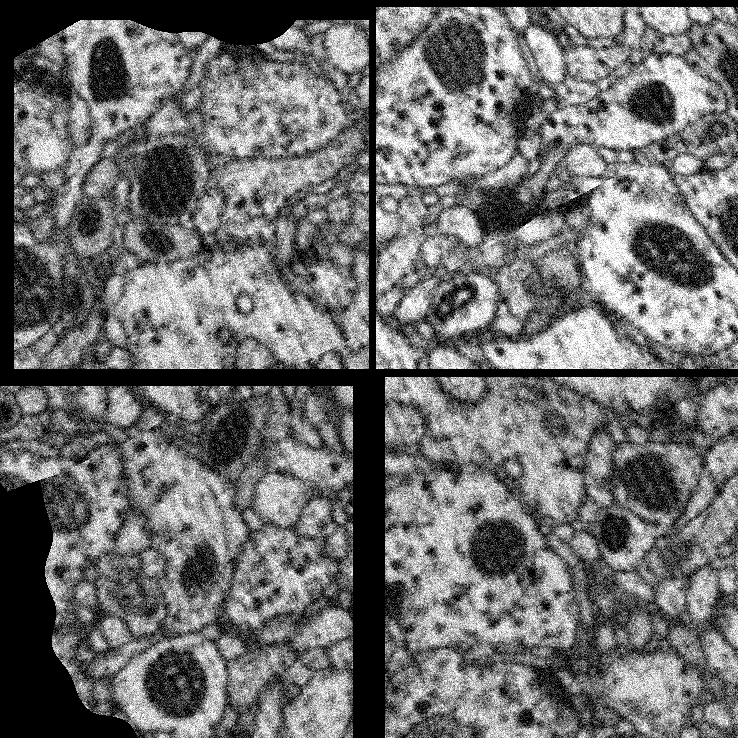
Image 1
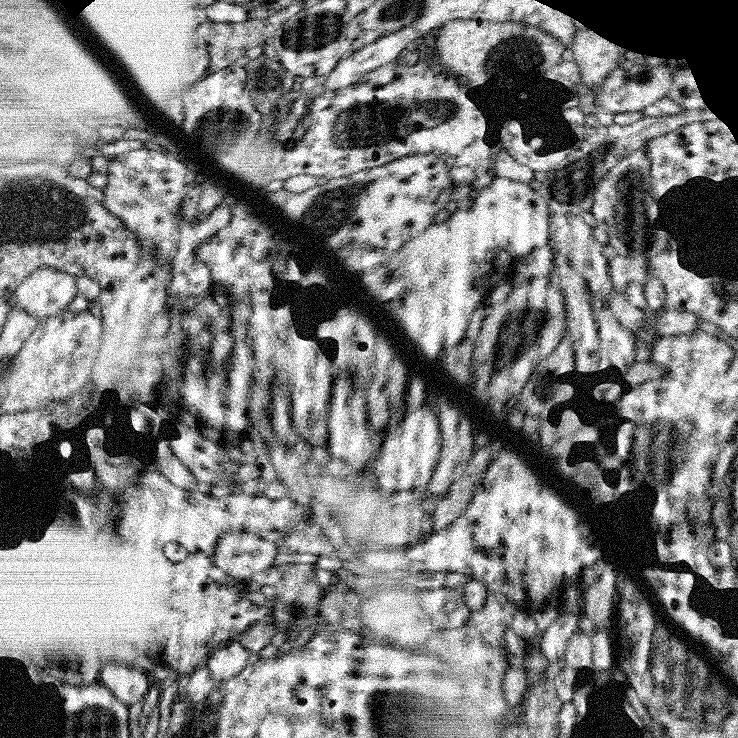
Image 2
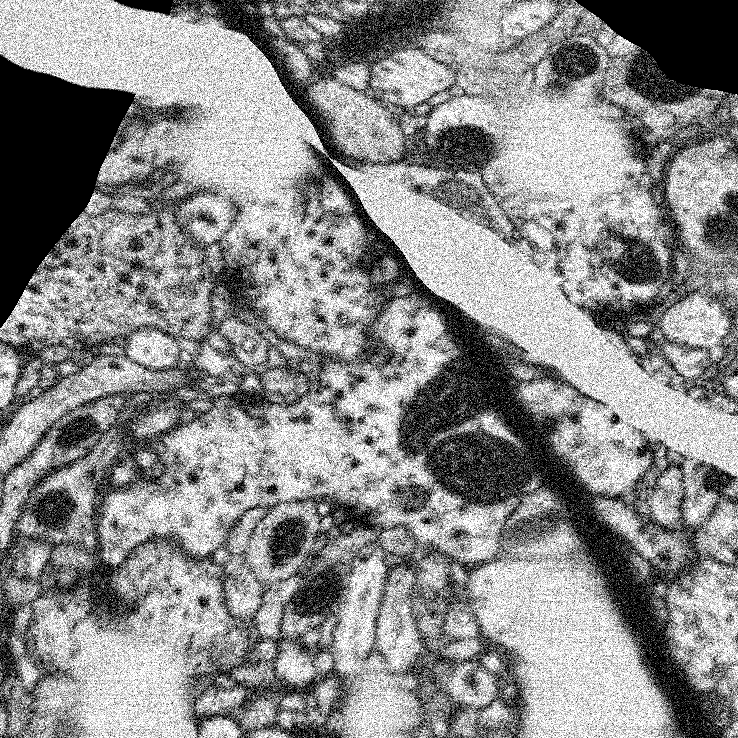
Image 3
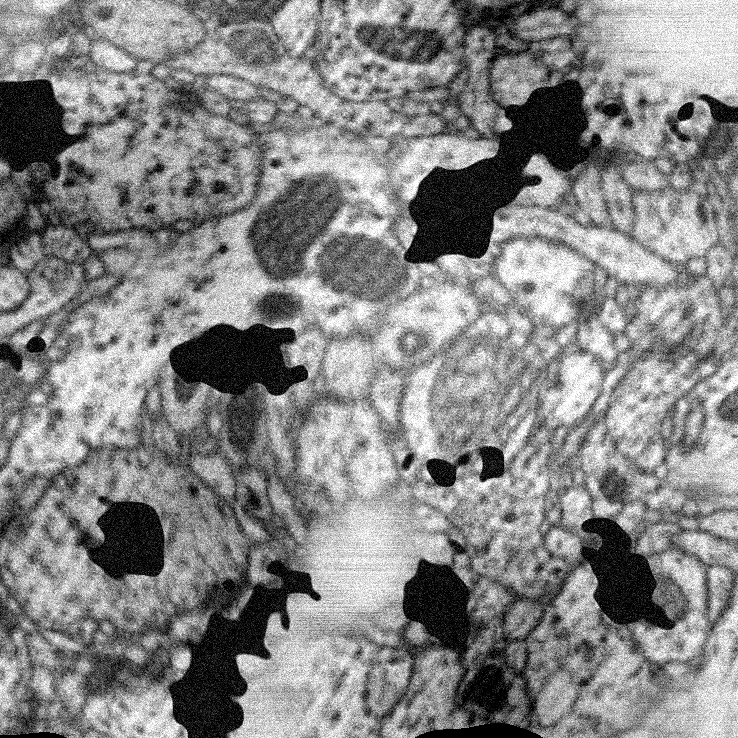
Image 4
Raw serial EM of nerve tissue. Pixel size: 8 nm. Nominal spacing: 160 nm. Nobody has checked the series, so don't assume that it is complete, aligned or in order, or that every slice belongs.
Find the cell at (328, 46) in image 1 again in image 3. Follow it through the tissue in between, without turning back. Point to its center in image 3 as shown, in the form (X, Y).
(152, 349)

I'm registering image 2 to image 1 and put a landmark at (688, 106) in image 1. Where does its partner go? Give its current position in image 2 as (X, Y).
(232, 93)

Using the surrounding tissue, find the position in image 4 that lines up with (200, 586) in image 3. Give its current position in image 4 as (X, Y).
(137, 473)

